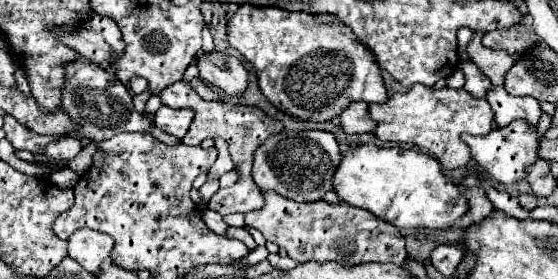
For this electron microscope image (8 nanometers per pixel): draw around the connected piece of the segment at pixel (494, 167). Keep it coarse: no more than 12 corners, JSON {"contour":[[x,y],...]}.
{"contour":[[514,120],[462,134],[494,182],[518,184],[538,160],[538,130]]}

